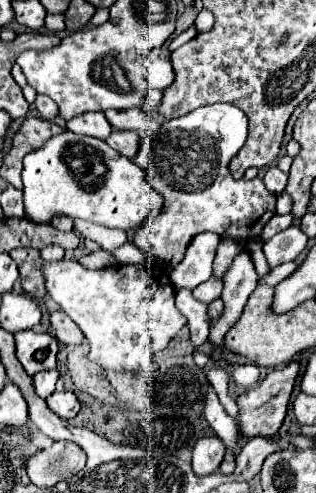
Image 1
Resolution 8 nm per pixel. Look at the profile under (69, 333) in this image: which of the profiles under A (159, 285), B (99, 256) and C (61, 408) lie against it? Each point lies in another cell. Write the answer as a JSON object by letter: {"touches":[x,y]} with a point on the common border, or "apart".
{"A":{"touches":[72,321]},"B":"apart","C":"apart"}

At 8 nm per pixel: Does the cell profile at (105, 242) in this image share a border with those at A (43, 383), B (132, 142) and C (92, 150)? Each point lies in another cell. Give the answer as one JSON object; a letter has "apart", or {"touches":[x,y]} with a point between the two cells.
{"A":"apart","B":"apart","C":{"touches":[99,223]}}

